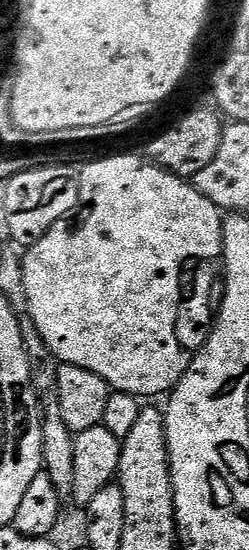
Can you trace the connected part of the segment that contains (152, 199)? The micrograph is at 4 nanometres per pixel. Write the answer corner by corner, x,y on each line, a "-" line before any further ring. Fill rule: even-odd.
124,153
121,157
104,157
101,161
92,161
85,169
79,170
80,175
80,190
78,191
78,200
76,201
76,208
68,213
62,219
58,219
58,223
54,223
54,227
50,227
50,231
46,231
41,237
35,238
27,246
28,254
23,254
22,264
24,266
24,282
26,283
26,299
28,300
26,306
27,316
31,317
36,325
36,330
40,332
40,338
46,343
46,347
50,347
50,351
56,357
56,360
74,367
82,367
86,371
94,371
94,375
98,375
105,383
108,384
109,390
118,393
128,393
137,399
145,399
144,397
156,397
167,395
171,393
172,389
182,379
182,375
188,369
188,362
190,360
189,354
196,354
198,350
204,347
208,342
208,336
212,333
212,327
216,323
216,314
218,312
218,302
222,297
222,250
224,247
224,221
222,220
221,210
217,209
214,203
210,203
210,199
206,199
206,195
202,195
196,190
195,184
191,180
180,177
172,173
163,166
157,164
151,159
145,159
143,156
135,157
132,153
-
184,348
189,350
189,354
184,354

